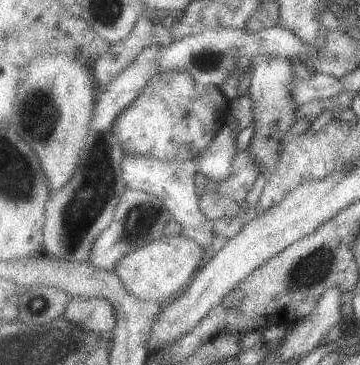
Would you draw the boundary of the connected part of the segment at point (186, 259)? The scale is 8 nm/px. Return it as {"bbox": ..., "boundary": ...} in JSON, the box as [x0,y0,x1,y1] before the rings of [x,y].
{"bbox":[116,233,209,306],"boundary":[[[180,233],[149,242],[139,250],[126,255],[117,265],[116,272],[121,275],[128,289],[139,298],[165,306],[173,304],[186,293],[209,260],[208,250]]]}

